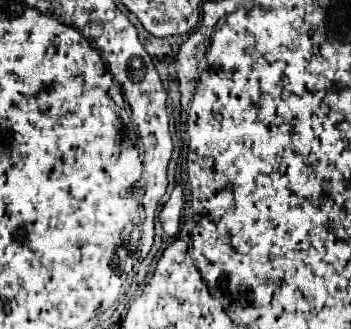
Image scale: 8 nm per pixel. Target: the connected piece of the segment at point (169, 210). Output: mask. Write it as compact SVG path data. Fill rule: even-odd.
M176 186L168 198L168 202L164 204L162 212L160 212L160 222L162 228L168 236L176 236L178 228L180 228L180 212L184 208L184 198L182 198L182 188Z

